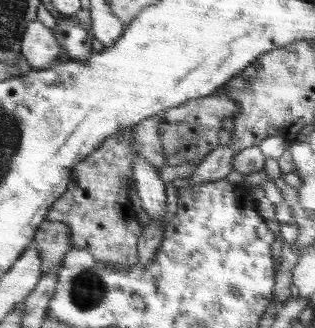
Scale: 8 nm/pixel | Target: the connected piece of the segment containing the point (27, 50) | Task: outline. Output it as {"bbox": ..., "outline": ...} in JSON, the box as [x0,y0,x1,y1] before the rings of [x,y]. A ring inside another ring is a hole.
{"bbox":[22,20,64,70],"outline":[[[39,20],[26,27],[22,38],[22,53],[33,70],[50,67],[50,63],[59,55],[64,54],[54,33]]]}

